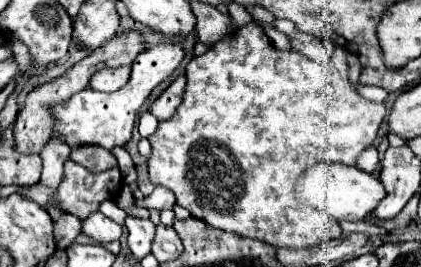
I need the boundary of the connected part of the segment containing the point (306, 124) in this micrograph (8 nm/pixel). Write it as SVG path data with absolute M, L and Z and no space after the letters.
M247 23L243 25L235 37L229 37L225 41L221 41L217 47L213 47L211 51L207 51L201 57L193 57L189 61L189 65L185 67L185 77L187 77L187 87L183 93L183 101L177 107L175 115L167 121L161 121L155 135L149 137L151 143L151 155L149 155L149 179L153 185L161 185L167 187L169 191L173 191L175 195L175 203L183 209L187 209L191 213L191 217L207 223L213 229L223 229L241 237L249 237L249 239L259 239L263 243L269 243L273 247L289 247L289 249L305 249L305 247L317 247L325 241L331 239L339 239L341 237L341 227L337 221L333 221L331 217L321 215L319 211L315 211L313 207L305 207L299 205L295 199L295 183L299 179L299 175L307 169L313 167L315 163L341 163L341 165L349 165L355 167L357 165L357 157L369 149L375 141L377 129L385 117L385 109L383 103L373 103L365 97L361 97L351 81L349 81L349 73L347 73L347 51L337 49L337 55L333 55L333 61L329 65L313 61L297 51L279 51L273 47L273 43L269 41L269 37L263 33L263 29L255 23Z

